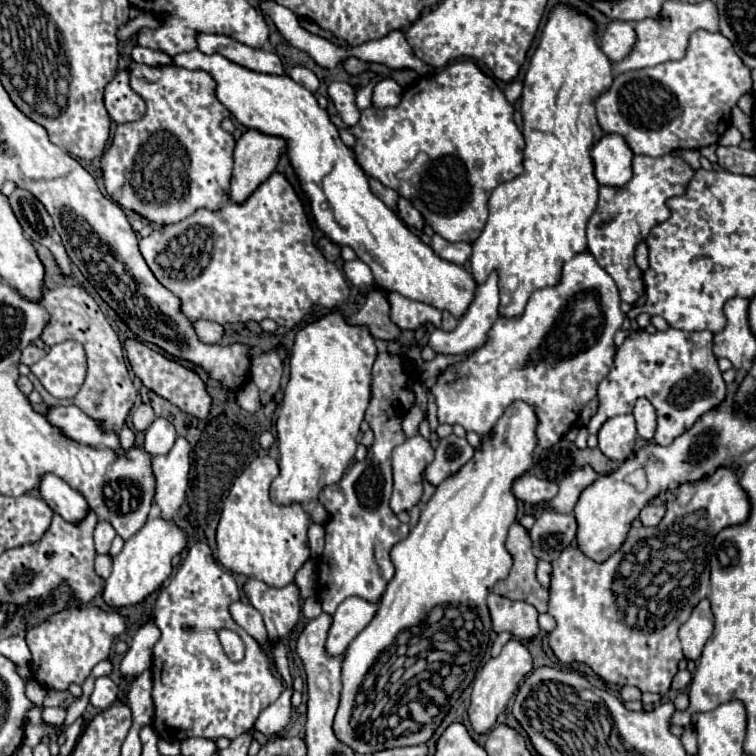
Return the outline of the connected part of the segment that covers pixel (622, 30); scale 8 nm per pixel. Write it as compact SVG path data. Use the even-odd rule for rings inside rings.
M619 20L609 22L609 26L601 32L599 46L611 62L621 60L621 56L625 56L625 52L633 46L633 26Z

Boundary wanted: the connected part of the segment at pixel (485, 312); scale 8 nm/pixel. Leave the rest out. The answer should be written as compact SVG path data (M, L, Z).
M491 272L487 282L477 286L475 298L469 304L469 308L465 310L465 314L459 318L455 330L445 332L441 328L431 330L427 346L433 348L435 354L467 354L473 348L477 348L477 344L481 344L481 340L485 340L485 332L489 332L489 328L493 326L493 322L497 320L497 308L499 308L499 288L497 288L497 274Z

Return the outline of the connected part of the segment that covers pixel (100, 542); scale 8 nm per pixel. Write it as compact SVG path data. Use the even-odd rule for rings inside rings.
M99 522L95 526L95 550L99 554L109 554L109 548L111 548L111 542L115 536L117 534L109 522Z

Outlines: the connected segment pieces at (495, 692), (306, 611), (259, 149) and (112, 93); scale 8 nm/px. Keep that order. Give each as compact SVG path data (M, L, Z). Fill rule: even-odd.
M511 638L497 658L491 658L489 662L485 662L481 672L473 680L471 704L467 708L467 716L469 716L471 728L477 734L487 734L495 726L499 714L507 708L507 704L515 696L521 680L529 672L531 672L531 654L529 654L527 646L521 640L517 640L517 638Z
M311 596L311 598L307 598L307 600L303 602L303 616L305 616L307 620L317 618L321 612L323 612L323 610L321 610L321 604L317 602L315 596Z
M247 130L235 146L229 200L235 204L245 202L257 190L257 186L275 172L283 148L285 140L277 136L265 136L257 130Z
M121 70L105 86L105 108L113 122L125 124L135 122L145 114L145 102L129 88L129 72Z

